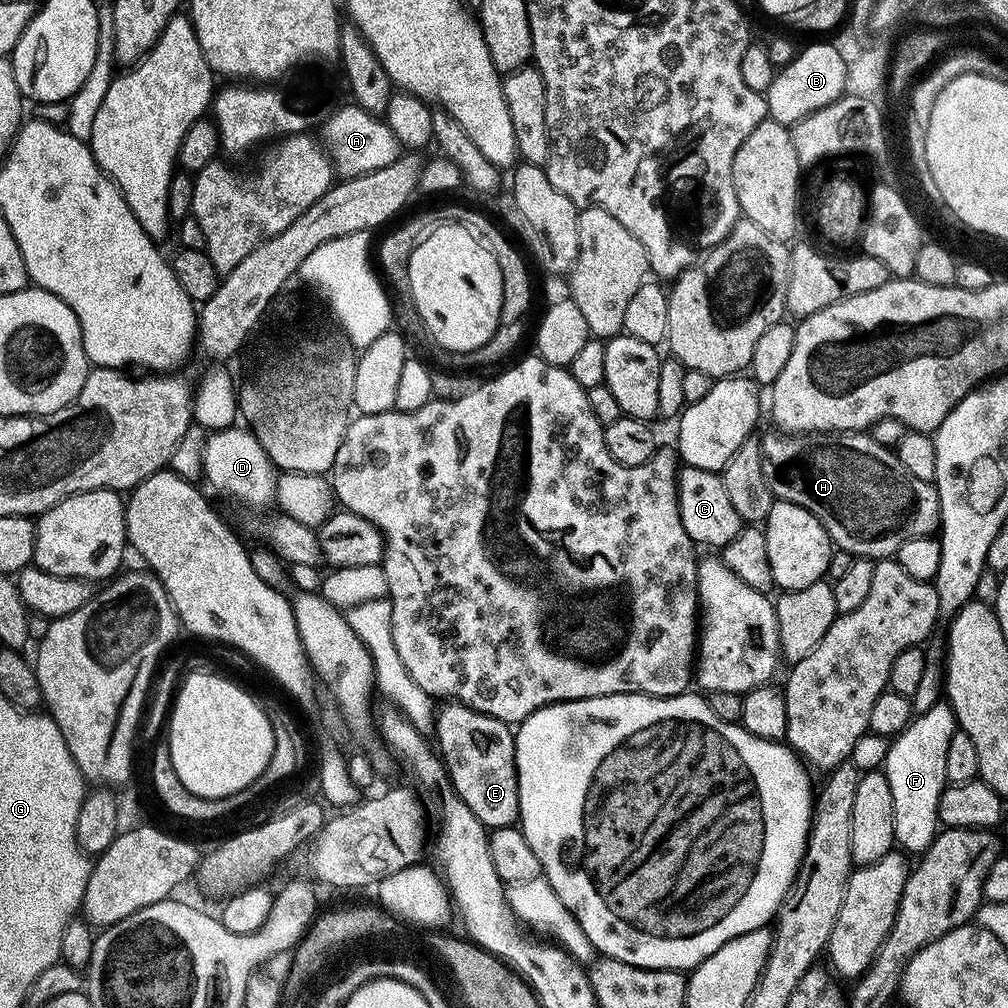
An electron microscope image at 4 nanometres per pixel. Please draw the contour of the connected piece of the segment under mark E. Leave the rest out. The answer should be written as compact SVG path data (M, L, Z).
M444 702L436 713L434 744L442 757L448 779L452 781L452 789L466 806L470 806L474 818L489 830L513 827L520 814L513 729L498 718L464 704Z

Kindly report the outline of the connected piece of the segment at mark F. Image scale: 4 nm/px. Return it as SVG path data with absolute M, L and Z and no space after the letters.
M940 702L930 705L921 716L913 715L903 732L889 743L882 771L886 782L890 782L892 835L895 843L908 852L923 853L936 838L936 806L948 784L946 754L957 730L954 710L947 702Z

